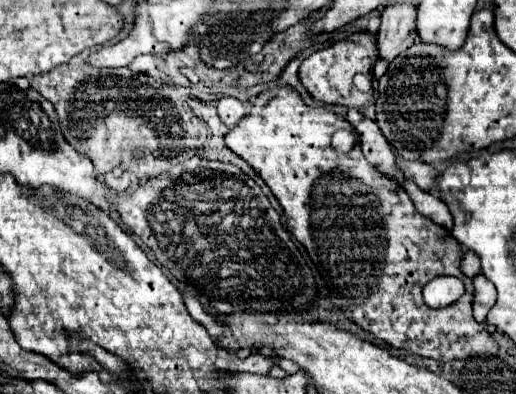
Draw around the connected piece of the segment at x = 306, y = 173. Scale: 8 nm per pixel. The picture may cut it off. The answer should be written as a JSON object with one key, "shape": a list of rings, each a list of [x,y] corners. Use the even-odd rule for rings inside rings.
{"shape":[[[275,88],[257,96],[253,110],[227,132],[225,144],[237,156],[243,156],[271,188],[287,216],[287,230],[305,246],[329,292],[341,300],[335,308],[345,312],[345,316],[365,332],[373,334],[377,342],[443,362],[463,360],[495,348],[495,340],[473,318],[473,280],[461,272],[463,250],[457,240],[445,228],[419,214],[403,186],[379,174],[365,160],[359,146],[347,154],[335,152],[331,138],[337,130],[353,130],[353,126],[333,112],[325,112],[325,108],[305,106],[293,88]],[[437,276],[459,278],[465,284],[465,294],[457,302],[433,310],[423,302],[421,292],[423,286]]]}

